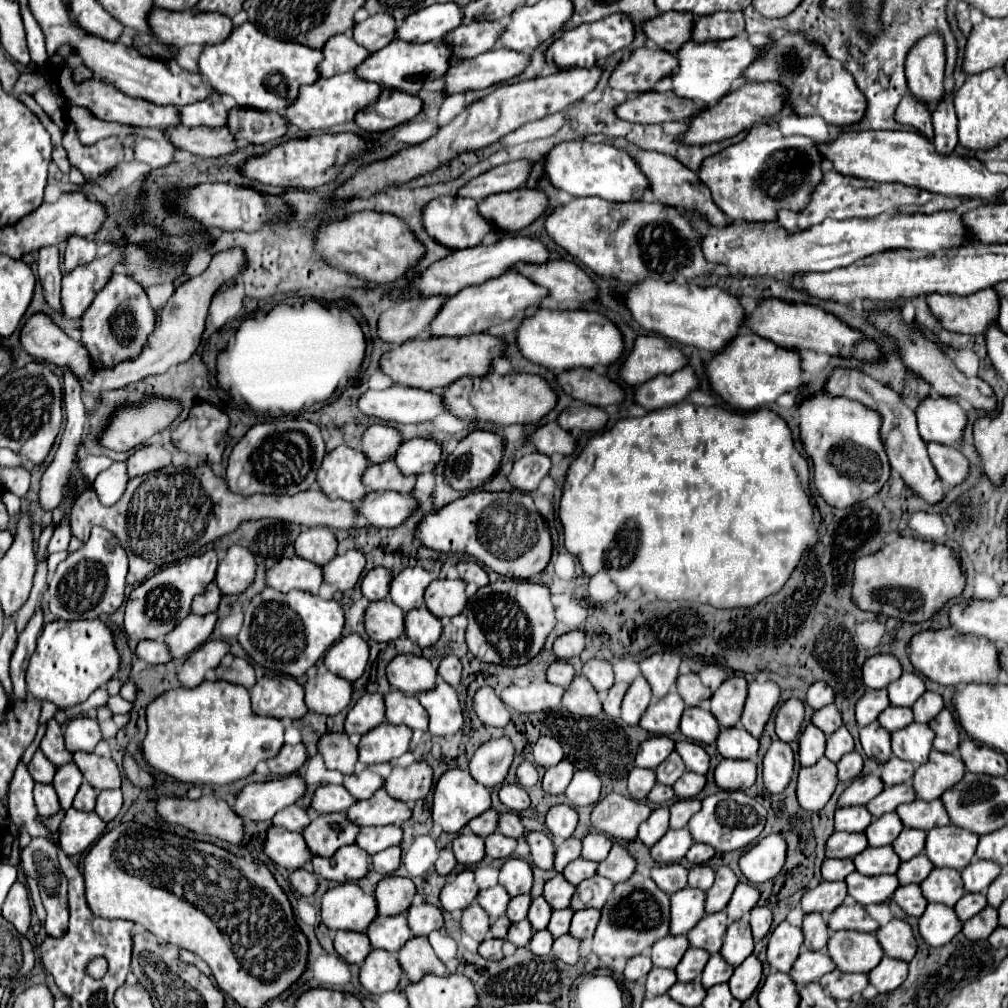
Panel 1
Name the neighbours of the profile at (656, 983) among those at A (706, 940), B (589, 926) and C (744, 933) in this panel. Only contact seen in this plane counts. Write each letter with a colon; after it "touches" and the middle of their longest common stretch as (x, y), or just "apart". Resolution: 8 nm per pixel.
A: apart
B: apart
C: apart

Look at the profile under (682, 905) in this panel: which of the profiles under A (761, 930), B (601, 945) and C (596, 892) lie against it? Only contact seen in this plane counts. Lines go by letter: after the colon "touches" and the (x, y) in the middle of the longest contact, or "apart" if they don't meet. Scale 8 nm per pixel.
A: apart
B: touches (669, 914)
C: apart

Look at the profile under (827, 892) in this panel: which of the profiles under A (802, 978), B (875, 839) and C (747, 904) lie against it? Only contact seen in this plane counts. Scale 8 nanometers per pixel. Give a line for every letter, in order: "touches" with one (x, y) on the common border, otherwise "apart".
A: apart
B: apart
C: apart

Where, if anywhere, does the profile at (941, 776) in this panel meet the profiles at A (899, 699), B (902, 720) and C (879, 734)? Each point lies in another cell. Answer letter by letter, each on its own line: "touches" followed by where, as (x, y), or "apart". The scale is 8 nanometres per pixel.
A: apart
B: apart
C: apart

